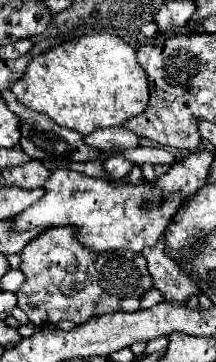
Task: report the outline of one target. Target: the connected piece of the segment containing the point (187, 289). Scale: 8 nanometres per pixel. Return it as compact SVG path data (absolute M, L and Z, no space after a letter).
M161 238L157 246L145 248L145 252L141 254L147 260L147 270L153 278L153 286L161 292L163 300L169 304L181 306L187 302L189 296L199 294L199 286L187 274L183 274L181 266L177 266L173 258L165 256L163 248L165 248L165 242Z

